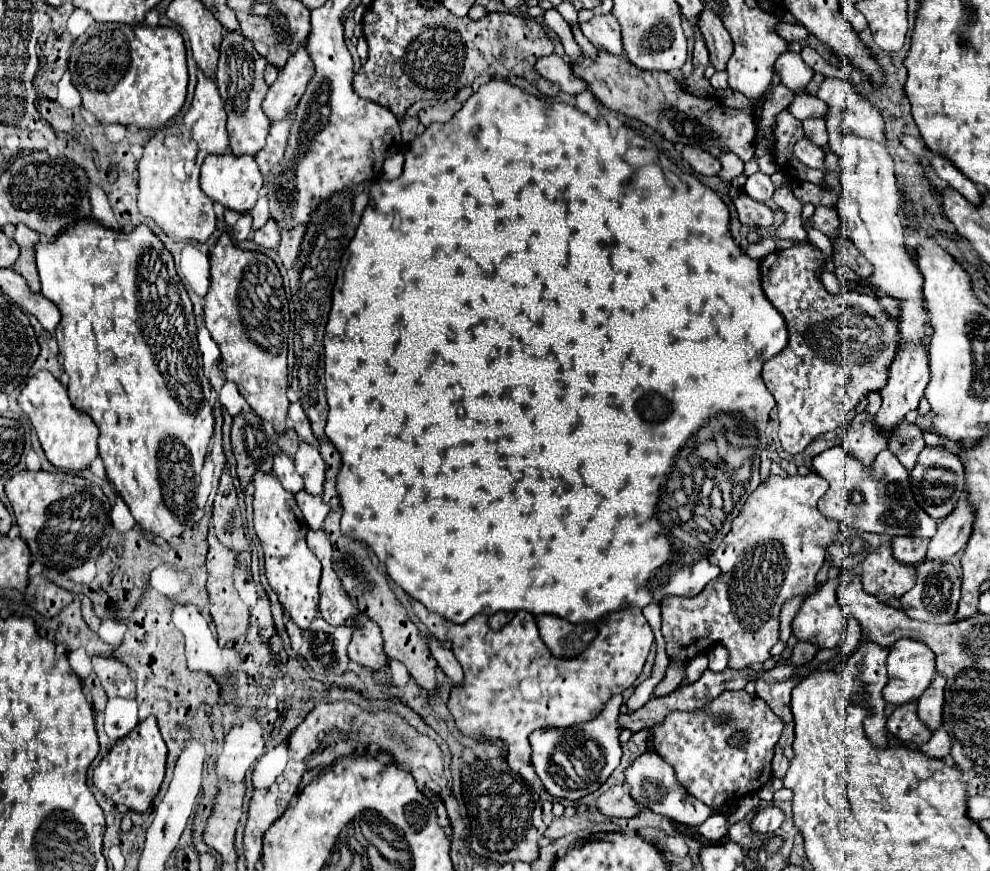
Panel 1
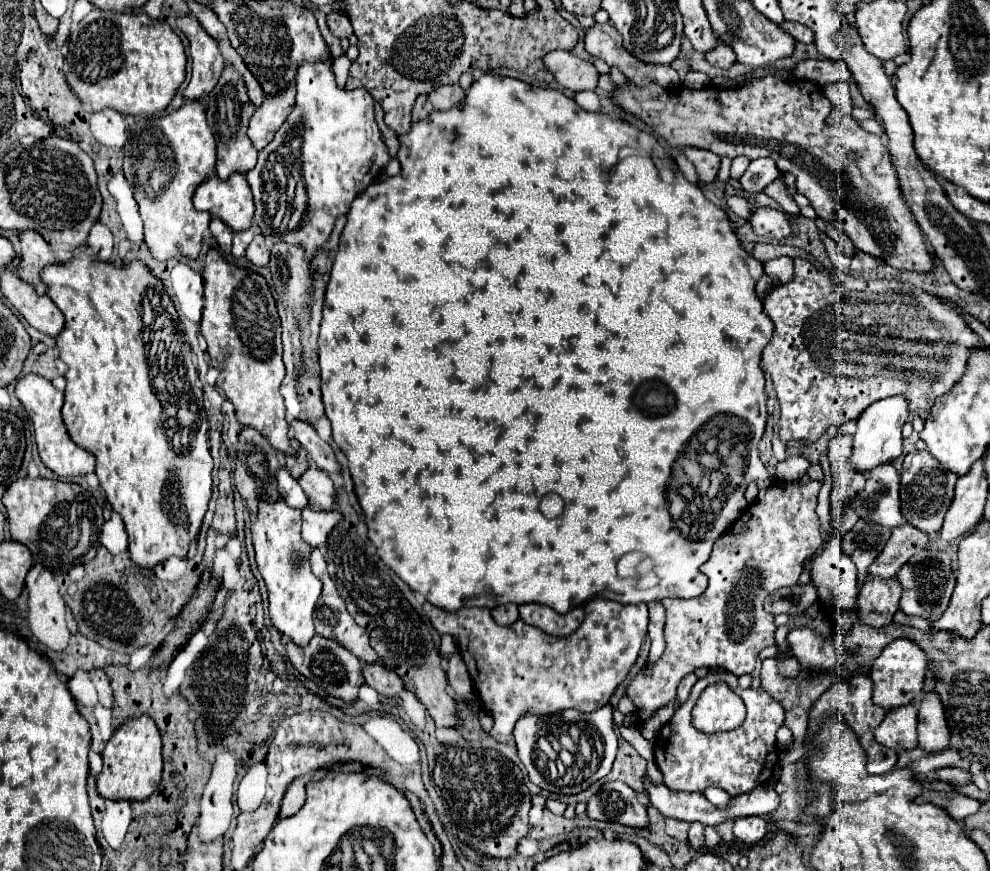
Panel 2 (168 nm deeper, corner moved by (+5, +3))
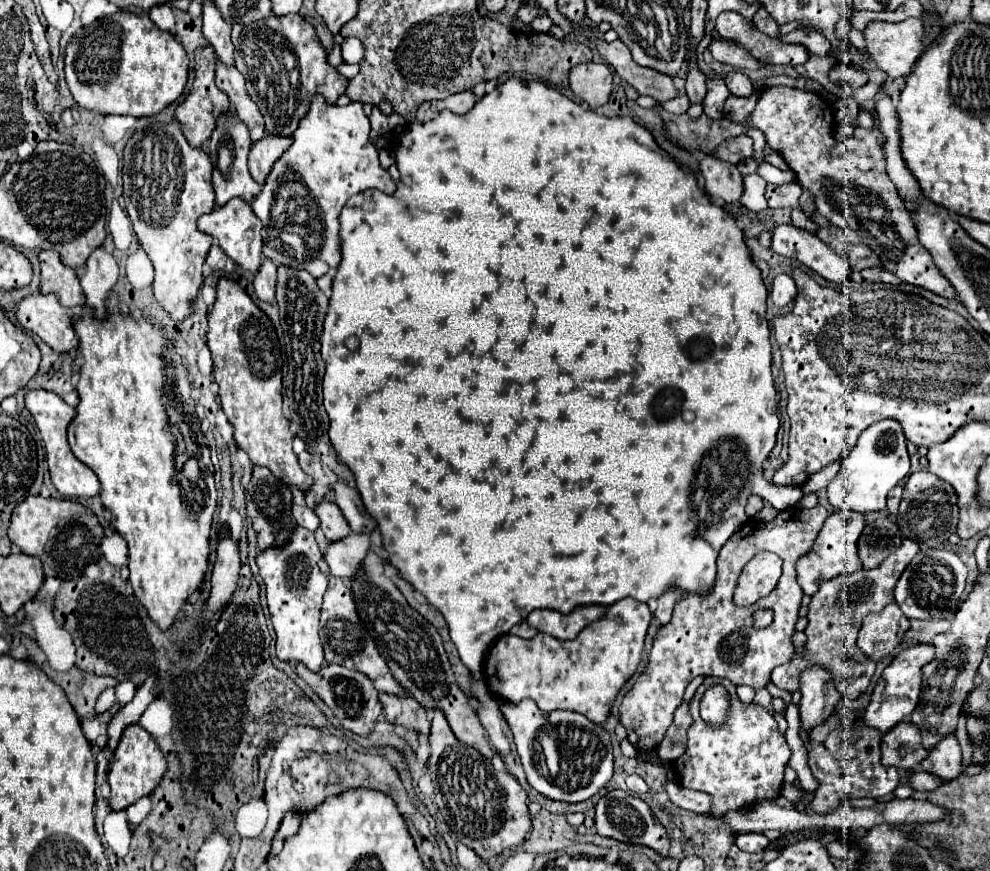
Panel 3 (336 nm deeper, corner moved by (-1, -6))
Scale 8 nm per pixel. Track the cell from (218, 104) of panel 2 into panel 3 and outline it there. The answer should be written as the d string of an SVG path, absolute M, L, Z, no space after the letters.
M234 110L224 112L222 116L218 116L216 128L214 128L212 136L210 136L208 142L206 142L208 156L210 156L212 164L214 164L212 184L214 184L216 204L218 204L218 206L224 206L230 198L236 198L236 196L240 196L242 200L250 202L254 196L260 194L262 186L252 178L252 174L250 174L250 170L248 170L248 162L246 162L246 156L248 156L250 146L252 146L252 140L250 140L248 126L238 118L238 114L236 114Z

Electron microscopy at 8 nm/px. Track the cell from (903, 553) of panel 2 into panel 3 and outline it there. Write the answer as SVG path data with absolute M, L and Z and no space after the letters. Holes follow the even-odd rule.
M910 538L902 542L902 546L892 552L878 568L872 570L860 570L854 574L844 574L842 578L834 578L830 582L822 582L820 590L812 596L812 602L808 606L808 626L804 630L806 644L802 652L794 652L792 660L772 670L772 682L788 692L798 690L798 672L806 662L822 662L826 666L842 694L844 700L858 698L870 684L870 678L874 674L876 664L862 654L862 650L856 646L856 636L860 632L862 620L870 612L882 610L886 604L894 600L894 586L898 578L902 576L902 570L910 564L910 560L918 554L918 544ZM852 682L852 688L848 684Z

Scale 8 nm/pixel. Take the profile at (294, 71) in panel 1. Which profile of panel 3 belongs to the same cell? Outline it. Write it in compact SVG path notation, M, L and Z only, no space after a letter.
M264 134L262 140L254 142L248 154L248 168L254 180L260 184L266 180L266 174L270 172L272 164L282 156L282 152L290 146L292 138L278 136L278 134Z

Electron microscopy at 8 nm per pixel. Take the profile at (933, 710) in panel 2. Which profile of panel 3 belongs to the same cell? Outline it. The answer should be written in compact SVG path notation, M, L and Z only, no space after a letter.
M946 734L920 762L922 770L940 776L944 782L950 782L962 774L962 750L954 734Z

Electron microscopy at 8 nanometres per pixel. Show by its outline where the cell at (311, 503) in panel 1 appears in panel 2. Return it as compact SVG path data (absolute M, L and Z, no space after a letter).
M310 507L302 509L302 539L314 549L324 547L328 543L328 533L340 523L340 517L340 511L312 511Z

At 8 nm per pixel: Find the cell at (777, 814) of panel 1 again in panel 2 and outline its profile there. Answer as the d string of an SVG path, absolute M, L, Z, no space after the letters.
M744 817L734 821L734 837L744 843L758 843L766 835L766 821L762 817Z

